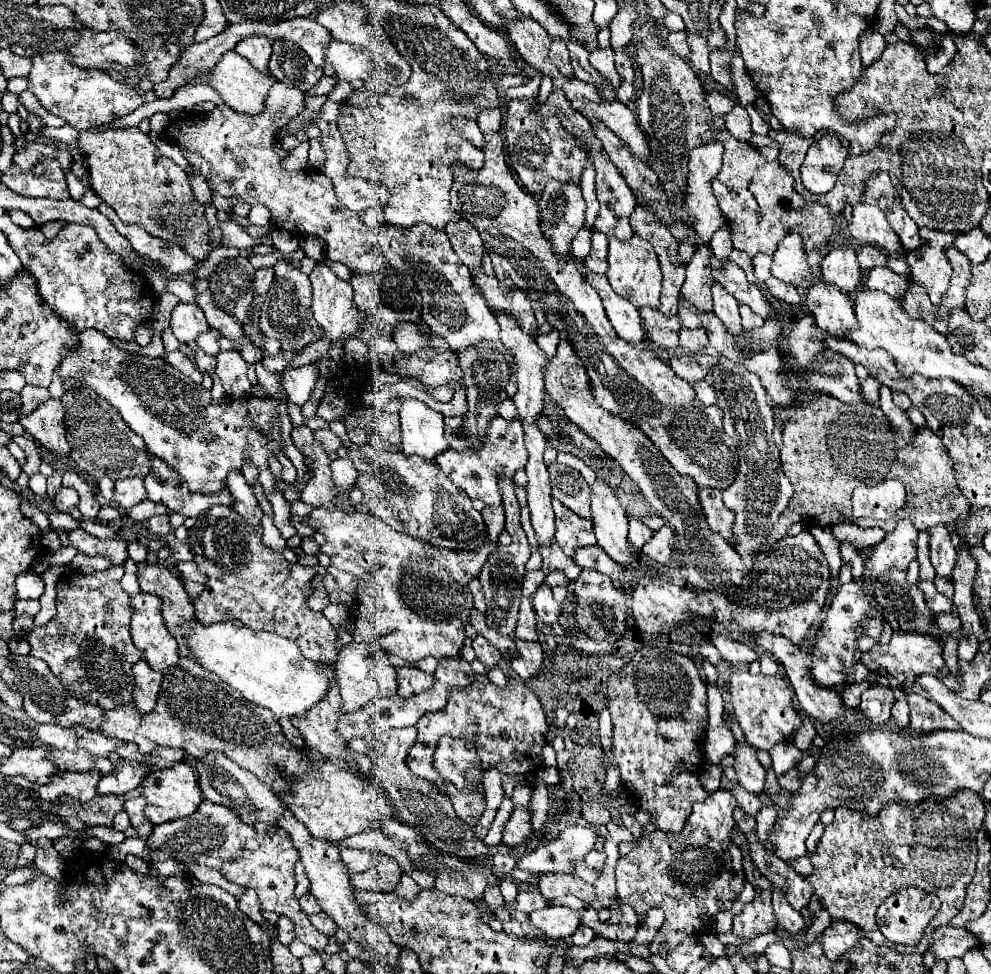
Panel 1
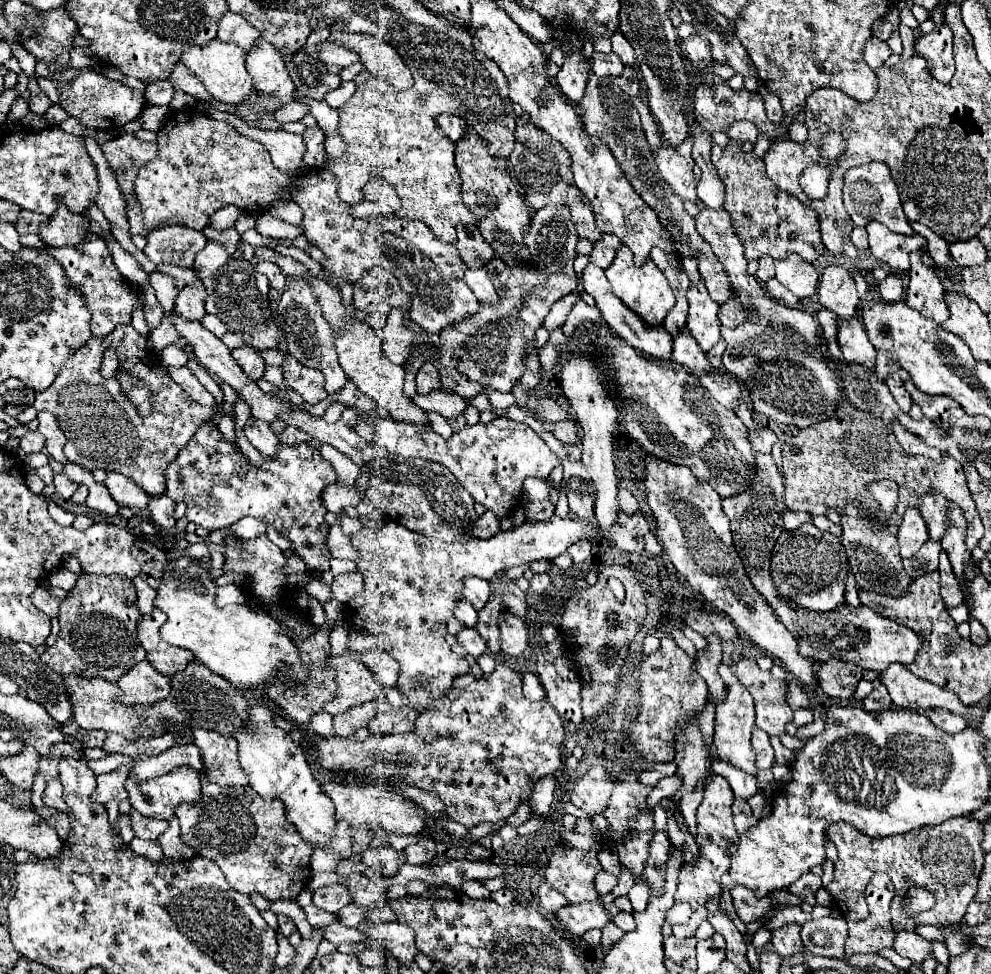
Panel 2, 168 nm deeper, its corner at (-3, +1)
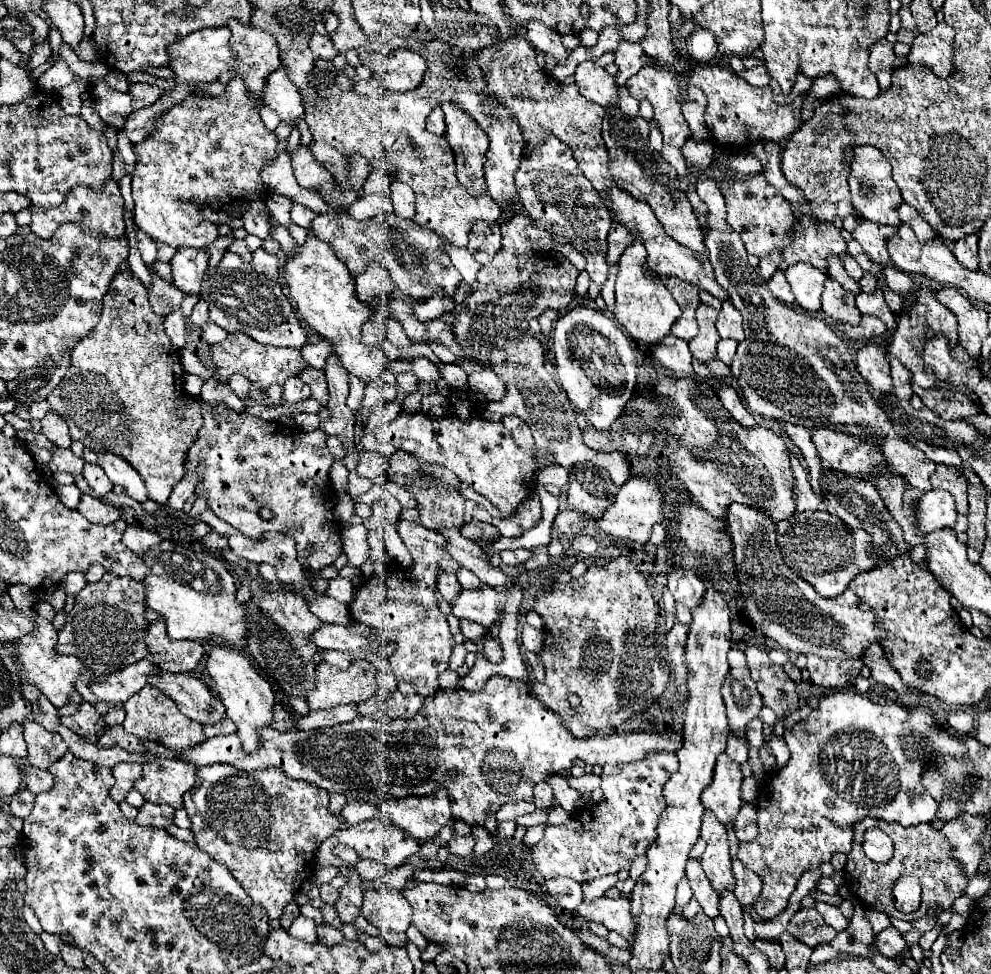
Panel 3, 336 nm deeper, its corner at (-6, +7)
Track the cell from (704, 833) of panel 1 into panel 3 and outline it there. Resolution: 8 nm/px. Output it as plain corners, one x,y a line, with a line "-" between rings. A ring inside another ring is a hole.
722,754
716,762
712,782
702,794
702,804
704,810
712,812
724,826
732,824
736,814
740,812
742,806
740,784
742,784
740,768
736,768
736,764
730,764
730,760

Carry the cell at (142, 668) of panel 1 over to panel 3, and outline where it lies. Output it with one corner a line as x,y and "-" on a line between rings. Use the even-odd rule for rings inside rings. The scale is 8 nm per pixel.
140,660
138,664
130,664
120,672
112,672
104,678
104,682
96,682
90,690
96,694
98,700
118,704
128,700
128,696
136,694
148,684
148,676
160,676
160,668
154,666
150,660

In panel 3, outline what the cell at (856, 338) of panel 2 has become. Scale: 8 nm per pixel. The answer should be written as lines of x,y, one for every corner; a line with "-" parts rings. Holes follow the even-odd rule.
866,342
856,354
858,372
870,382
870,386
878,392
892,392
892,378
890,378
890,362
888,354
876,344

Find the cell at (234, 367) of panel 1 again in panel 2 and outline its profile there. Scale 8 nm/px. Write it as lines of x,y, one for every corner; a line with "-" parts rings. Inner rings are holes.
241,346
231,350
231,356
235,358
235,362
245,370
245,374
251,380
261,380
263,372
265,372
265,360
261,358
261,354
255,348
249,346

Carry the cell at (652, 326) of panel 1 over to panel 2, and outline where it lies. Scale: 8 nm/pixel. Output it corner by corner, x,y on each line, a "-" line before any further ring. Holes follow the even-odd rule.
683,328
677,338
673,338
673,362
697,374
707,374
713,370
707,356
701,352
687,328

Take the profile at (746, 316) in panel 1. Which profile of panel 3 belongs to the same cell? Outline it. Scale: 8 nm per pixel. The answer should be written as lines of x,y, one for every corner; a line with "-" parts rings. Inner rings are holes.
728,300
722,302
722,310
718,314
716,328
718,328
718,334
722,338
732,338
732,340
738,340
738,342
744,340
742,316
740,316
740,312

